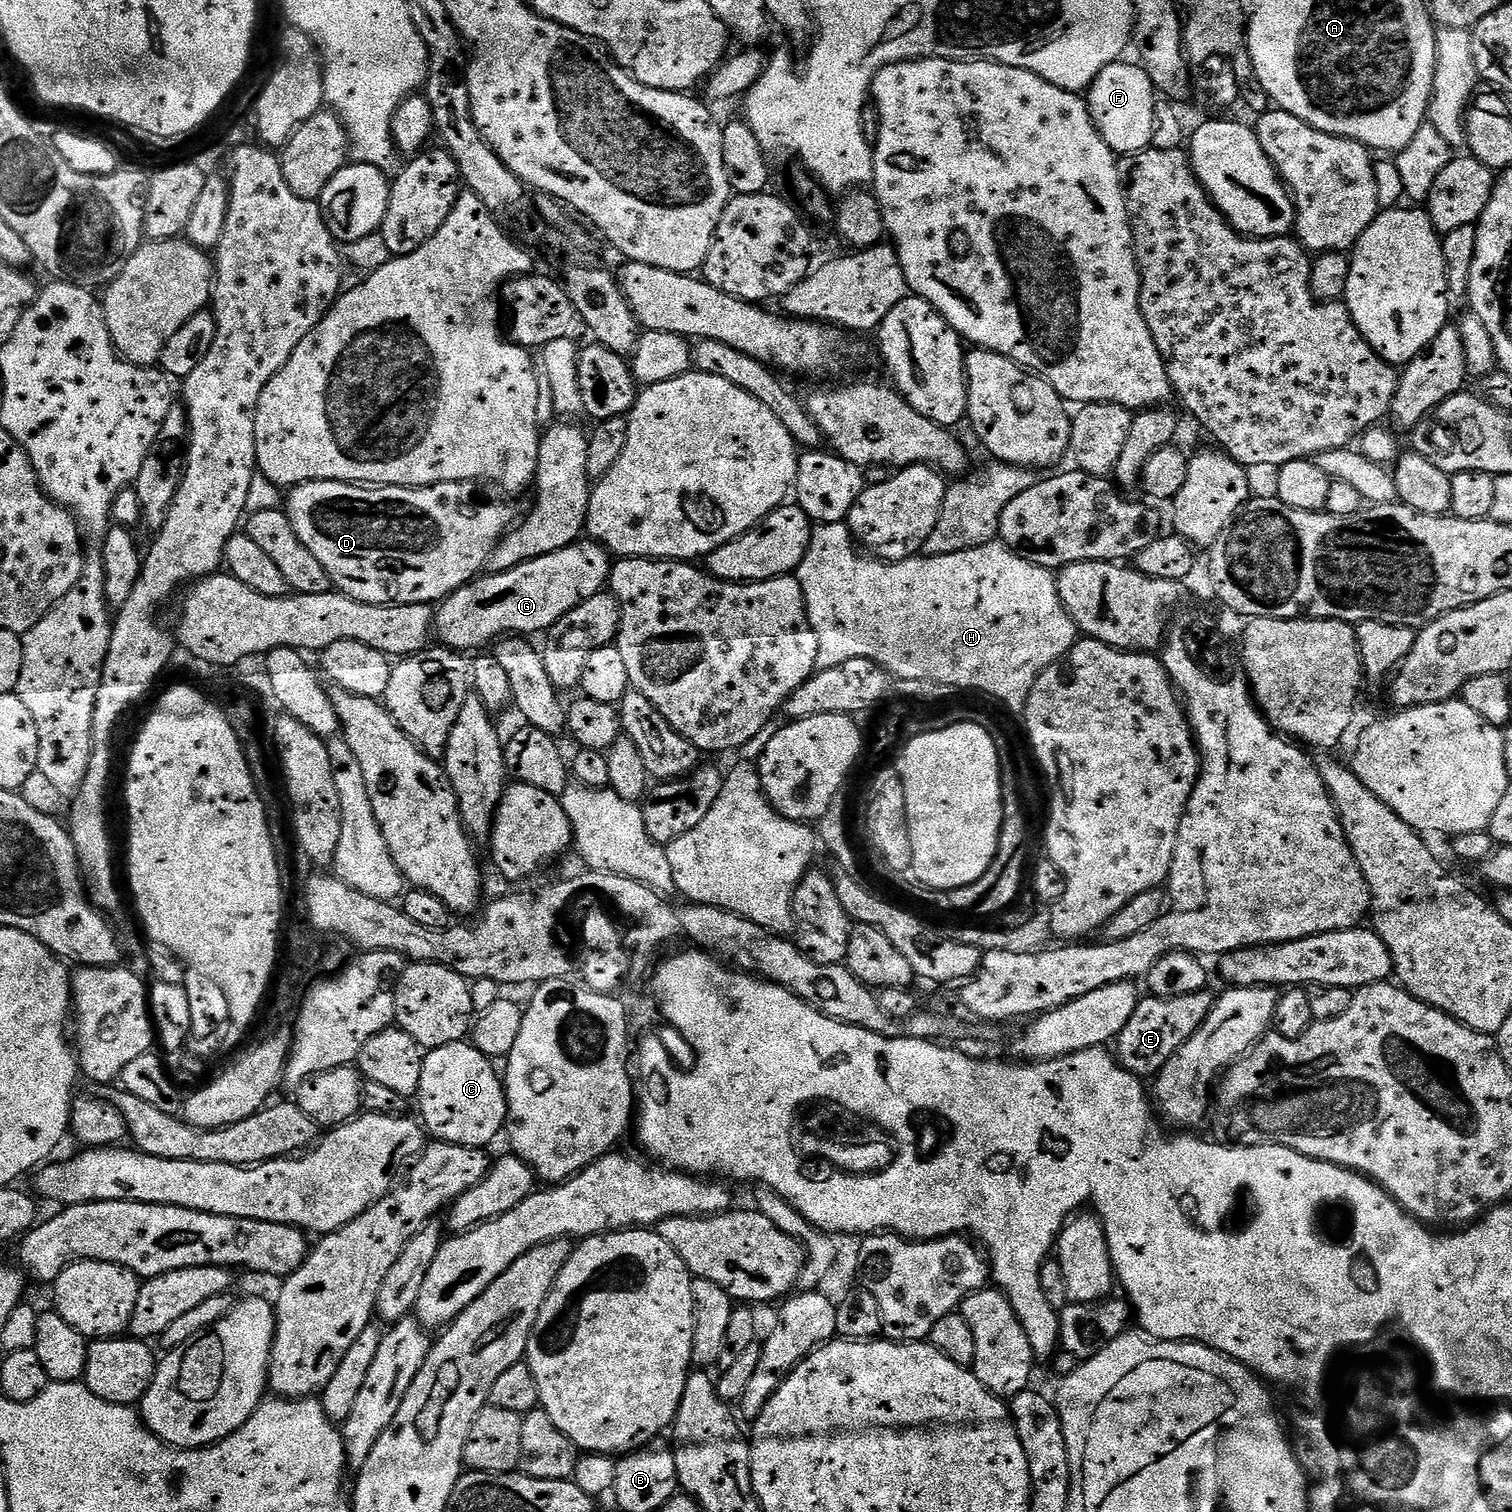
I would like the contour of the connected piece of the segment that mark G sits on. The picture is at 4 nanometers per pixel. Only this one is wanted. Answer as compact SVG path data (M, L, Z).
M595 542L582 543L542 554L505 573L481 575L446 597L434 612L434 632L437 637L440 635L439 643L468 654L505 634L547 633L574 606L605 591L609 583L614 560L608 549Z

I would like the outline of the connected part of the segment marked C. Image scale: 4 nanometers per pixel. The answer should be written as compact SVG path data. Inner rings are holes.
M470 1042L447 1044L425 1055L418 1093L419 1119L439 1143L487 1149L488 1143L505 1131L508 1093L504 1091L501 1073L492 1064L495 1063Z

